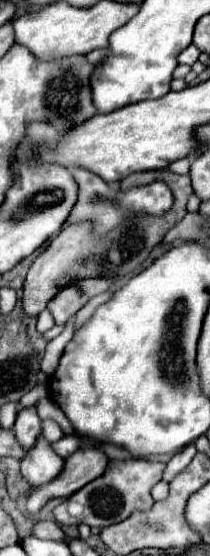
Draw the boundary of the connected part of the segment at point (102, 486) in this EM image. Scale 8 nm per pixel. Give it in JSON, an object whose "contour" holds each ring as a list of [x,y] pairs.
{"contour":[[[111,460],[105,474],[87,486],[83,486],[79,492],[69,496],[63,504],[59,504],[53,514],[59,524],[67,526],[79,526],[87,524],[91,528],[107,528],[117,522],[123,522],[129,518],[135,510],[147,510],[153,504],[151,488],[161,480],[161,474],[165,470],[163,462],[149,462],[149,460]]]}

